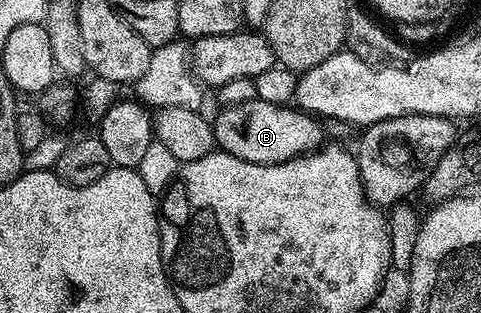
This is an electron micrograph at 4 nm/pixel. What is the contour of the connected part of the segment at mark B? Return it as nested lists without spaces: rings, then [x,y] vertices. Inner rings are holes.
[[[257,99],[248,103],[225,106],[218,118],[213,118],[214,143],[223,153],[236,155],[248,163],[275,165],[304,153],[312,153],[323,144],[323,122],[290,105],[273,105]]]

